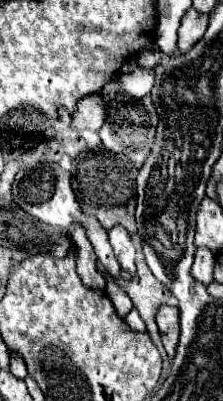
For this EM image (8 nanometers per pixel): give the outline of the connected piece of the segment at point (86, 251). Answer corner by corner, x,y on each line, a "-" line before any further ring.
76,227
72,233
72,241
76,243
78,257
76,257
76,269
86,287
100,287
104,285
104,277
96,271
96,255
92,249
92,243
86,239
86,233
82,227

